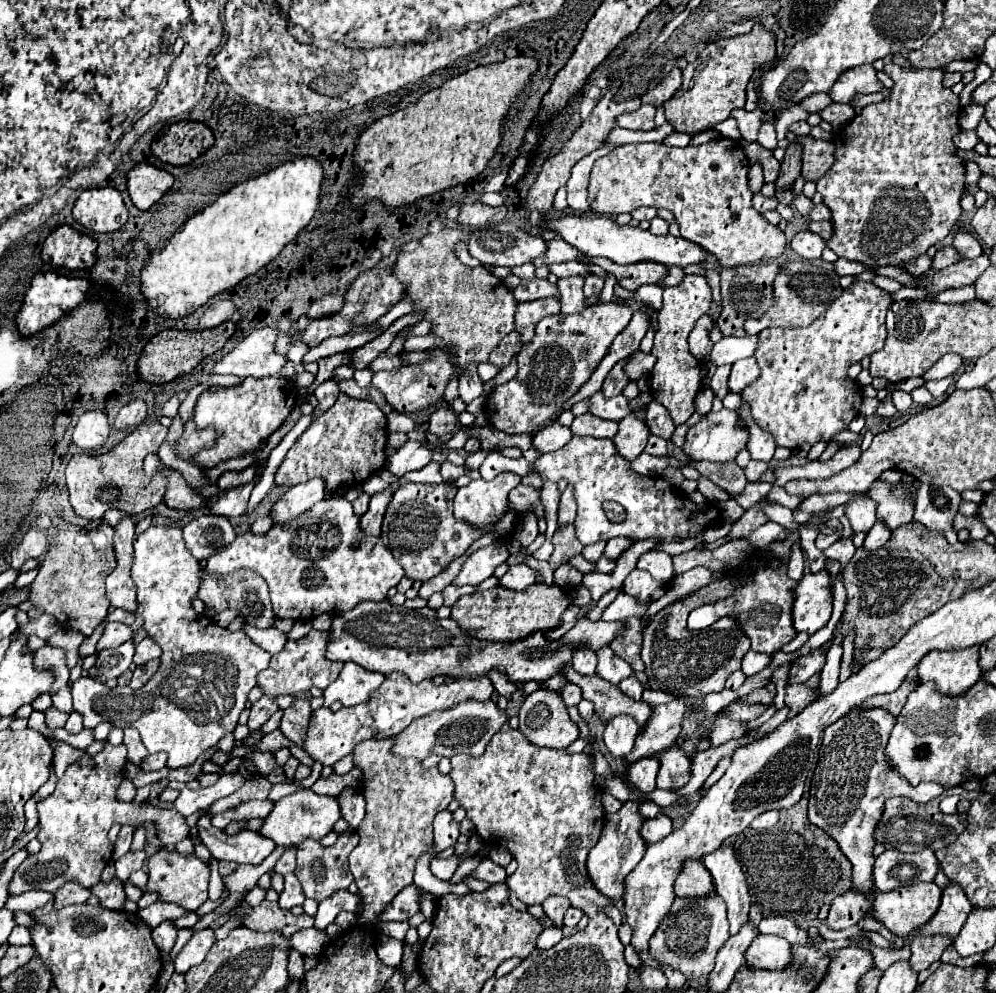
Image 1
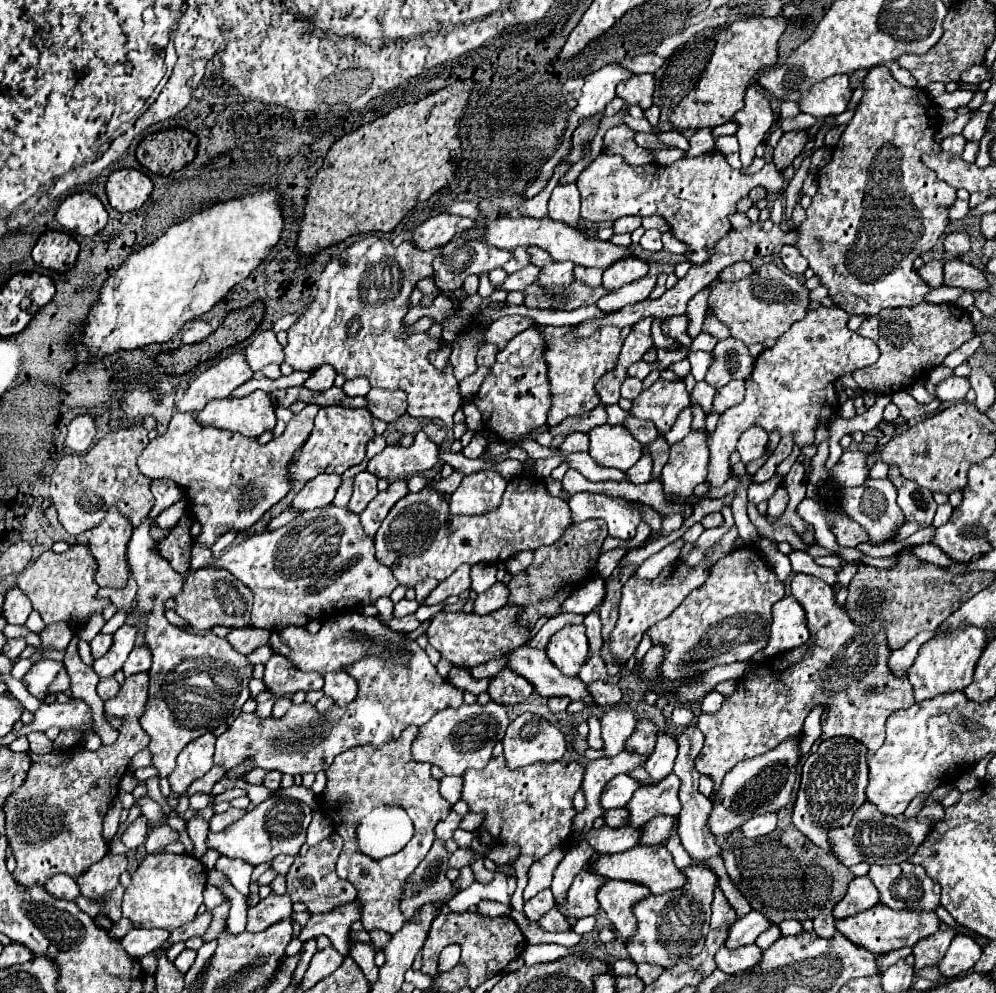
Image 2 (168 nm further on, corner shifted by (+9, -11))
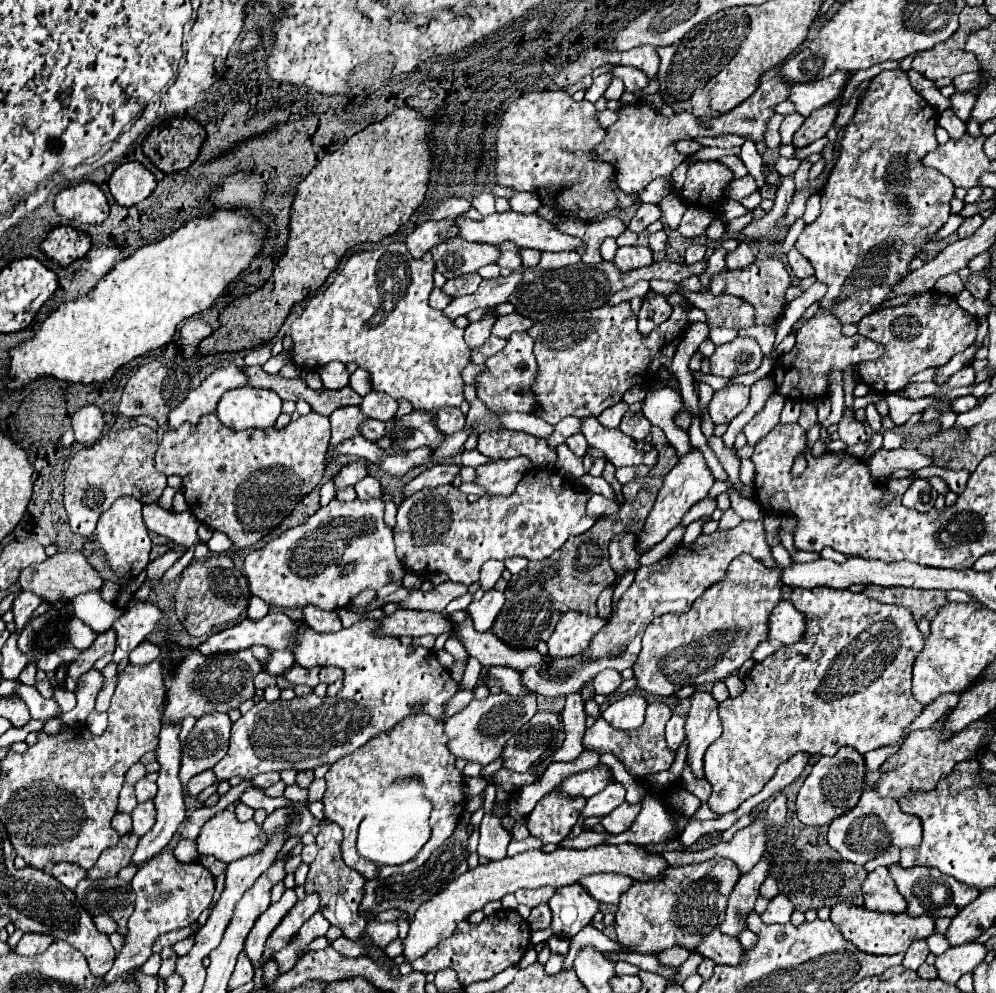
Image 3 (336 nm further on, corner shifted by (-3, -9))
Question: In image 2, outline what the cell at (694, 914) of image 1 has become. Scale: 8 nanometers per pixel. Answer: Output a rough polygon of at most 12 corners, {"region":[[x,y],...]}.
{"region":[[716,874],[634,906],[636,964],[672,968],[704,948]]}

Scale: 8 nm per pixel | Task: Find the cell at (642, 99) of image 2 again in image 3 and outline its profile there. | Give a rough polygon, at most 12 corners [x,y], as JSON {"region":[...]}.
{"region":[[616,66],[612,74],[624,80],[626,92],[648,86],[646,74],[636,68]]}

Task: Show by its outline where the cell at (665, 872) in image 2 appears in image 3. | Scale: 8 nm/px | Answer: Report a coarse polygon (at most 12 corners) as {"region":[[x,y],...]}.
{"region":[[640,846],[526,850],[468,870],[410,922],[406,962],[518,888],[594,872],[654,880],[666,860]]}

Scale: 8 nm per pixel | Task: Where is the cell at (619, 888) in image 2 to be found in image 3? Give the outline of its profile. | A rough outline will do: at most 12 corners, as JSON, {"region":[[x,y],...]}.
{"region":[[592,874],[578,882],[602,904],[634,882],[622,874]]}

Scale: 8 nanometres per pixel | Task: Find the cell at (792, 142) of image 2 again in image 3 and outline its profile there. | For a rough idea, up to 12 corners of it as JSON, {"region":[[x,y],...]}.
{"region":[[838,106],[810,114],[794,134],[800,148],[824,138],[836,120]]}

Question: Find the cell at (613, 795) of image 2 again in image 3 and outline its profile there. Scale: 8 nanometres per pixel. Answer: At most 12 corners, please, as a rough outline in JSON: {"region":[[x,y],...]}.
{"region":[[618,782],[586,800],[582,818],[606,816],[624,804]]}

